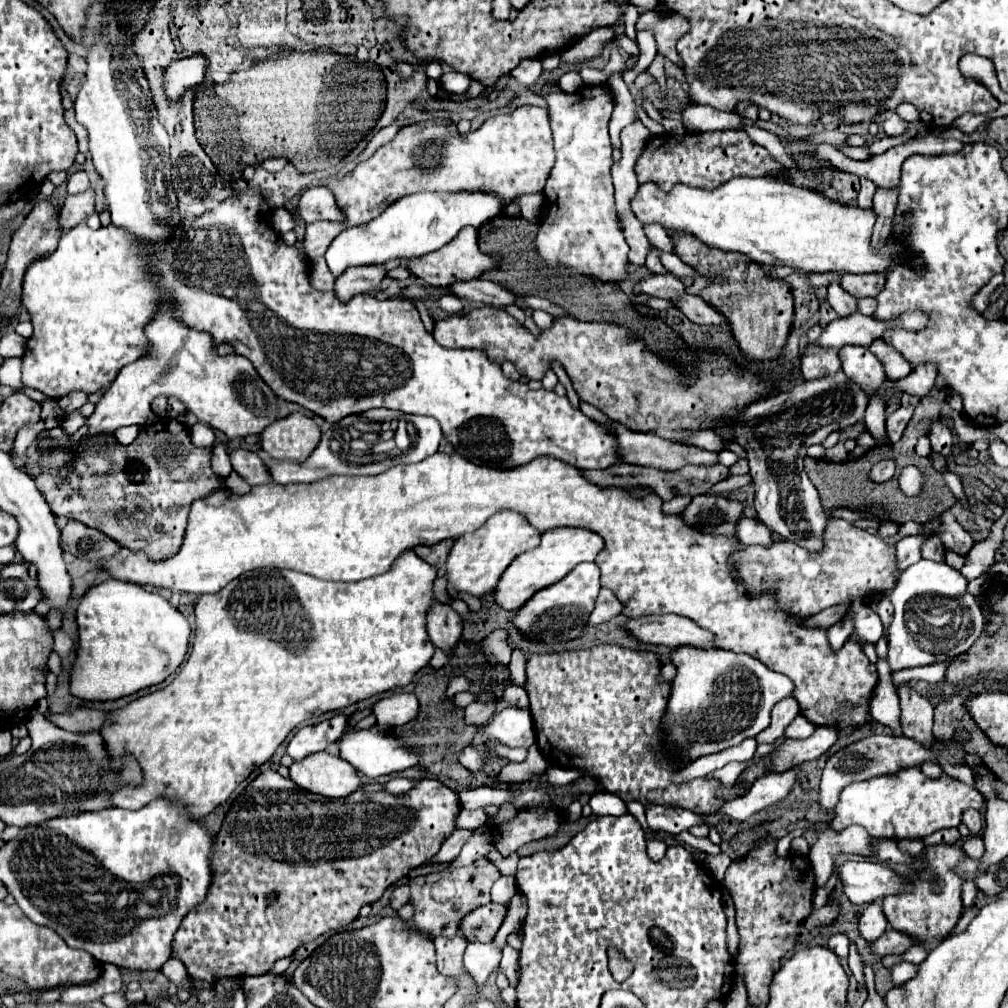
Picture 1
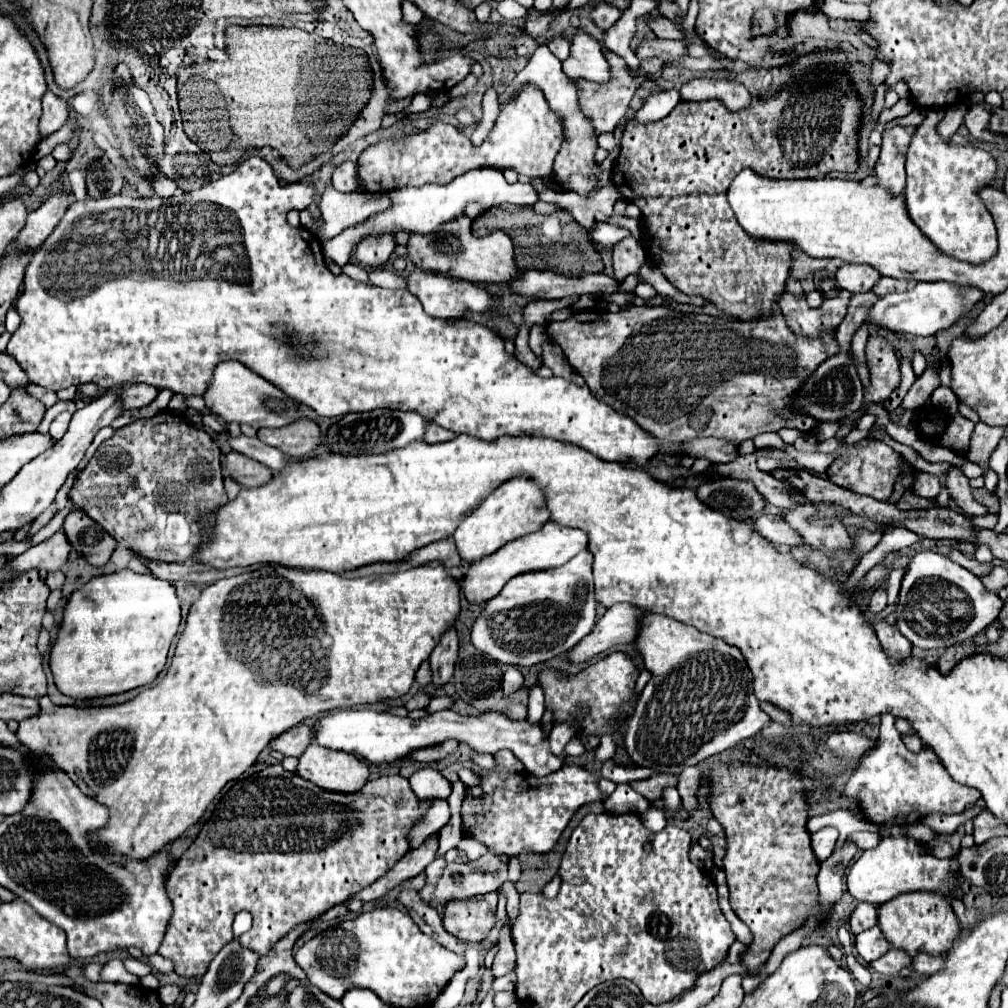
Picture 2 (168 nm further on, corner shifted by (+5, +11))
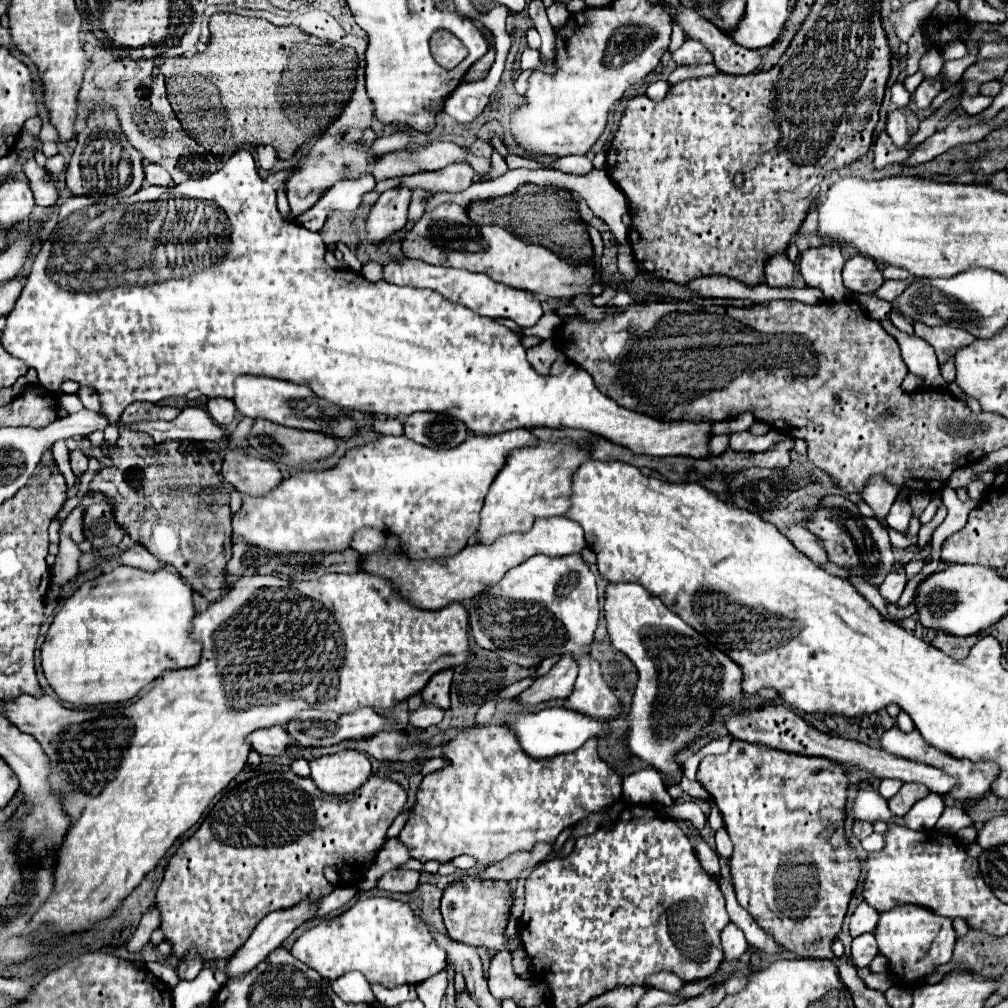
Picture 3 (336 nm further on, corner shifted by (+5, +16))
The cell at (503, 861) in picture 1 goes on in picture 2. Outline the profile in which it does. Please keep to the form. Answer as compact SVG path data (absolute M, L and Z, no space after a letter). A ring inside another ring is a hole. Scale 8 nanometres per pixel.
M463 837L463 839L459 841L457 849L461 849L469 859L477 859L477 857L481 857L481 855L485 855L485 853L491 853L487 845L483 847L483 843L479 843L479 841L473 839L473 837Z

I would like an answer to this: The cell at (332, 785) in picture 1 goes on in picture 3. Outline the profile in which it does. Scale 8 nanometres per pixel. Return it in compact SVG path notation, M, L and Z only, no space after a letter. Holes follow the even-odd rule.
M341 750L309 762L311 780L329 794L349 794L371 776L371 762L363 752Z

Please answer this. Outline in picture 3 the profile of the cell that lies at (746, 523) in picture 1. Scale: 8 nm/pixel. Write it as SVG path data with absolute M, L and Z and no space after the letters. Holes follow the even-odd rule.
M791 524L787 528L787 538L793 542L795 548L799 548L807 558L811 558L817 566L825 566L827 562L827 552L821 544L821 540L817 536L813 536L807 528L803 528L801 524Z

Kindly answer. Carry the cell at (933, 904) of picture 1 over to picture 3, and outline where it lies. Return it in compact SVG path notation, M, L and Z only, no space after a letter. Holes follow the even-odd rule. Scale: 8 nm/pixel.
M911 904L897 906L881 914L879 924L875 928L875 938L879 944L879 954L889 960L893 976L901 978L897 980L901 988L913 988L917 984L917 978L931 976L939 964L949 962L953 946L957 942L949 918L925 912L925 908L913 908Z

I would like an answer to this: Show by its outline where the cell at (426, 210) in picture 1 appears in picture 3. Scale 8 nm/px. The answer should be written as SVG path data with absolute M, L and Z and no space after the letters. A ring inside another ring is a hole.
M497 150L493 152L491 160L493 160L493 170L491 170L487 176L483 176L483 178L491 180L491 178L497 178L497 176L501 176L501 174L505 174L505 172L509 170L509 168L507 168L507 164L505 164L505 160L503 160L503 156L501 156Z

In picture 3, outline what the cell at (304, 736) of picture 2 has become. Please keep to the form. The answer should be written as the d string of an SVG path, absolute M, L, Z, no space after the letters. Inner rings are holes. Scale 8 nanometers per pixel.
M271 726L255 730L247 736L251 750L267 756L283 756L289 750L289 734L285 734L283 726Z

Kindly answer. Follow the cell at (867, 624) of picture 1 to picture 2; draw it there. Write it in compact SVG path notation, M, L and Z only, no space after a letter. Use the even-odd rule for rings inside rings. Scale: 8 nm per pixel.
M877 587L877 589L871 593L867 611L869 611L869 613L881 613L881 611L885 609L885 603L887 603L887 593L885 593L883 587Z

